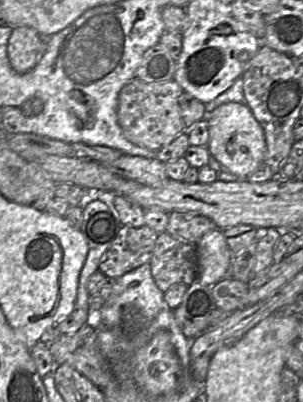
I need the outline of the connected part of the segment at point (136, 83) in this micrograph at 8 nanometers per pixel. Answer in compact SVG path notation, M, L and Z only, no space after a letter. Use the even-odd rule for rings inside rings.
M134 77L120 91L117 118L124 136L133 144L159 151L187 130L182 121L179 97L185 92L175 79L157 83Z

